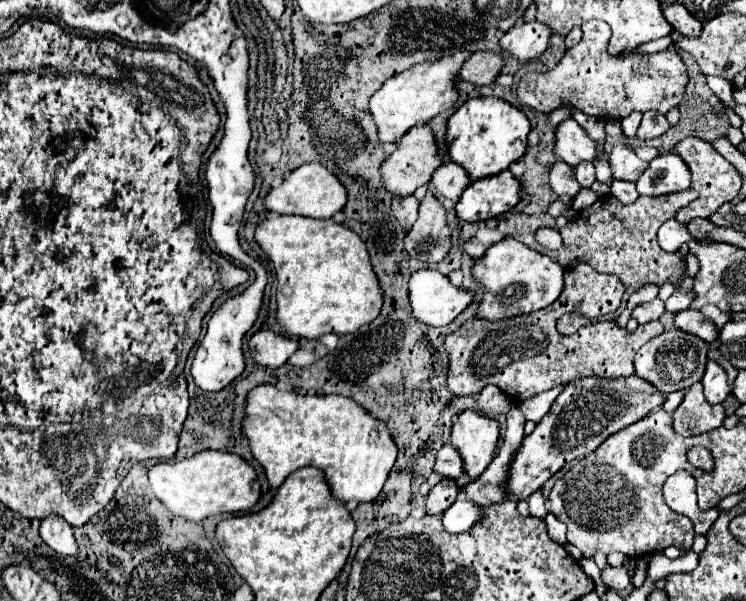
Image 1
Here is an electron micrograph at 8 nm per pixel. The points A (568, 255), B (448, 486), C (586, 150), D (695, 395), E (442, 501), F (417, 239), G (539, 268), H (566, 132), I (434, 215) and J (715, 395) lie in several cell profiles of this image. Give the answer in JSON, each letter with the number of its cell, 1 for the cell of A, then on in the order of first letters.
{"A":1,"B":2,"C":3,"D":4,"E":2,"F":5,"G":6,"H":3,"I":5,"J":7}

